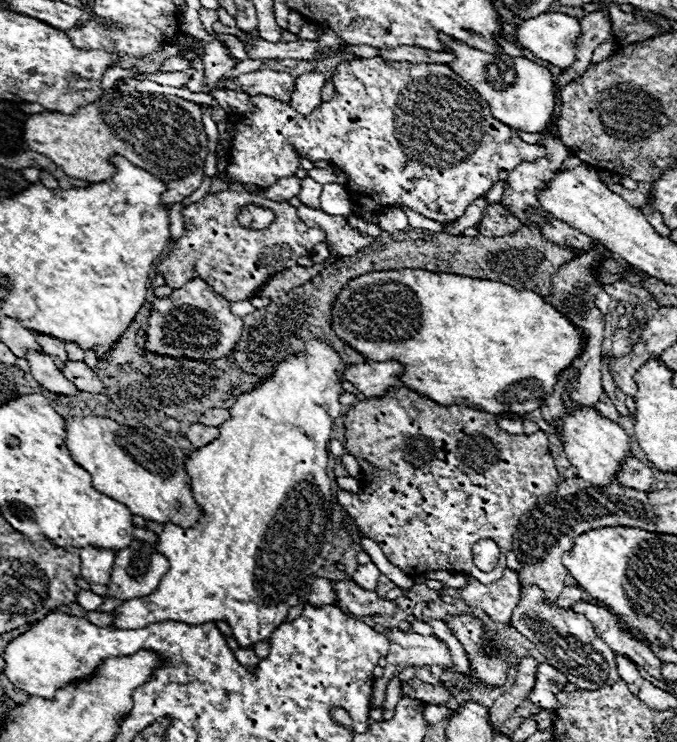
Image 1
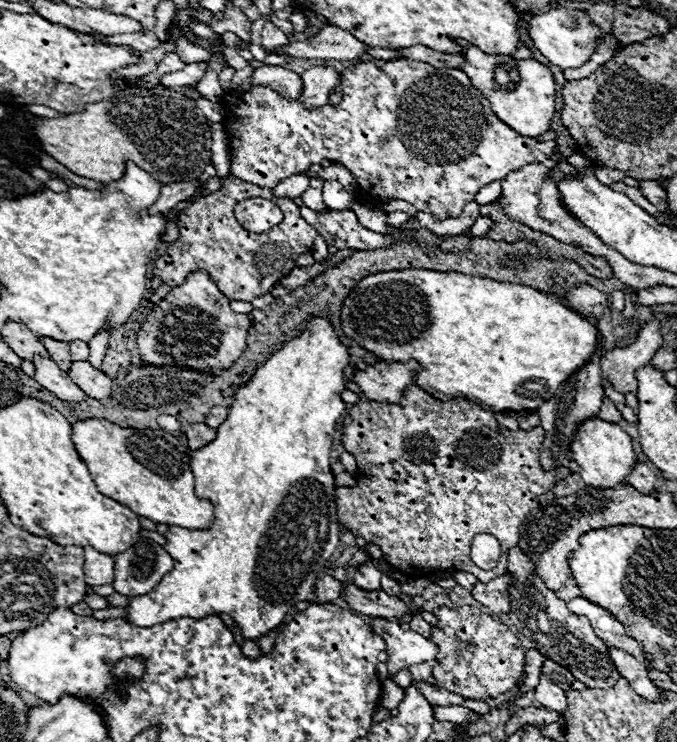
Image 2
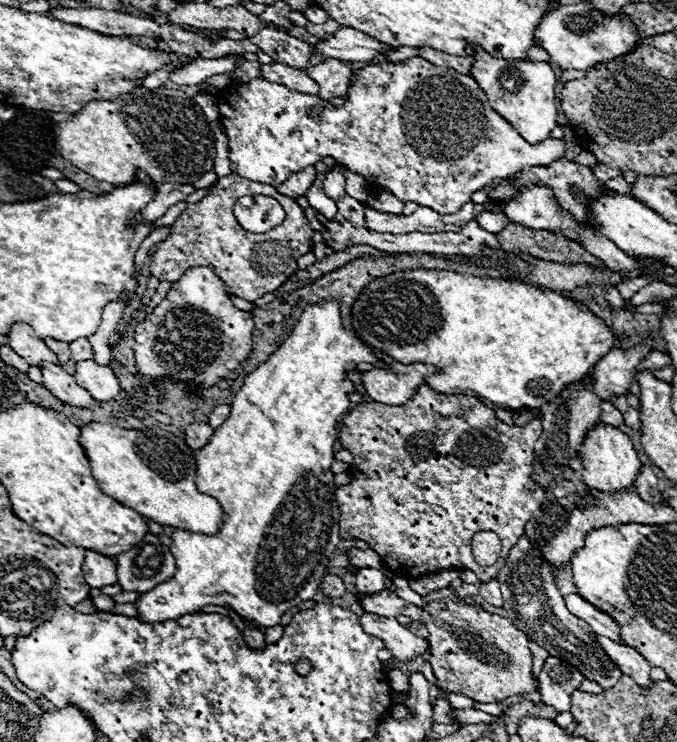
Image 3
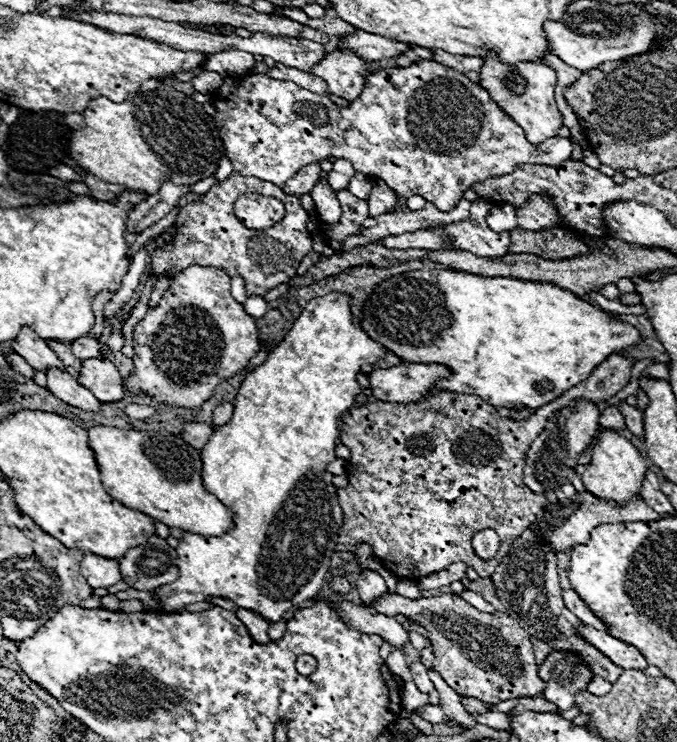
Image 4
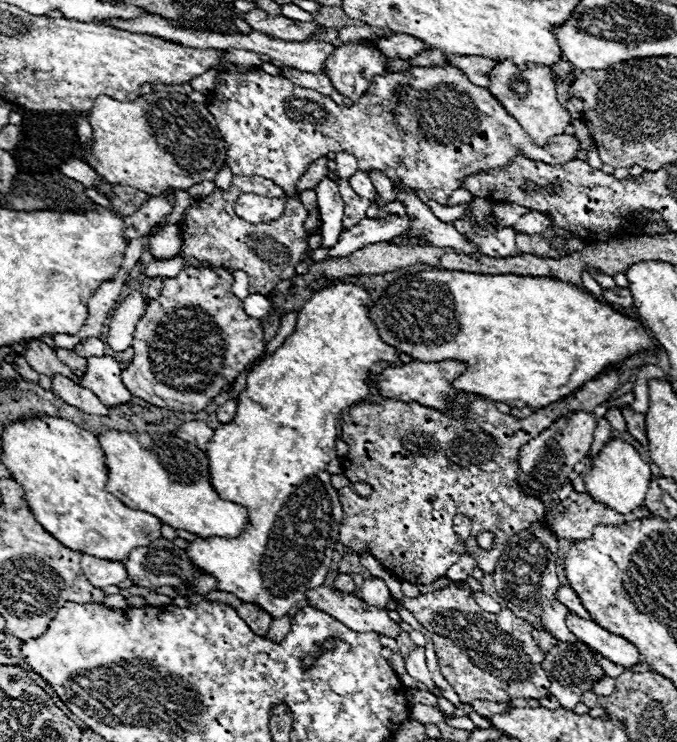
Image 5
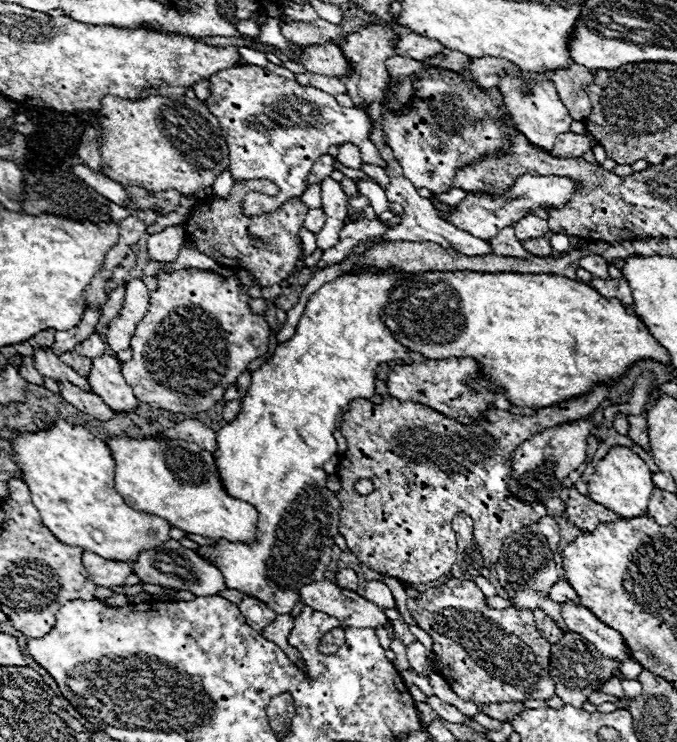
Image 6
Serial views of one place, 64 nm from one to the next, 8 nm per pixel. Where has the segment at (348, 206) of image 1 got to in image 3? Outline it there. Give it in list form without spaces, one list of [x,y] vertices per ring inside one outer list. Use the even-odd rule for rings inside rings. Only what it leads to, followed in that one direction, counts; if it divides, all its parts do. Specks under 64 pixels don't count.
[[[332,170],[330,174],[326,174],[326,180],[324,180],[324,192],[328,198],[332,198],[334,202],[338,202],[346,192],[344,192],[344,176],[342,176],[342,170]]]

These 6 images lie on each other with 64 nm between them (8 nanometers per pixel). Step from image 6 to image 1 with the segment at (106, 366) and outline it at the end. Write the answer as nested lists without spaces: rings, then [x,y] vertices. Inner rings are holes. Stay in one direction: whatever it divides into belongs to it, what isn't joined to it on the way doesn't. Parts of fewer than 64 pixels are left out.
[[[68,360],[62,368],[62,374],[78,388],[78,390],[88,390],[88,392],[102,392],[104,386],[100,382],[100,378],[84,364],[84,362],[72,362]]]

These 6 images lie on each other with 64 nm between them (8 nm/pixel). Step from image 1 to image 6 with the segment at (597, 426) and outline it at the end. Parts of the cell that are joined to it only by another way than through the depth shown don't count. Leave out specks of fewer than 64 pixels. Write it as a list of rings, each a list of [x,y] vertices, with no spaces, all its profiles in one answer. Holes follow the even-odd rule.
[[[614,446],[608,454],[596,464],[594,474],[588,476],[588,496],[602,504],[608,510],[614,510],[622,518],[636,518],[644,516],[648,510],[648,498],[652,494],[654,482],[652,472],[646,462],[626,446]]]

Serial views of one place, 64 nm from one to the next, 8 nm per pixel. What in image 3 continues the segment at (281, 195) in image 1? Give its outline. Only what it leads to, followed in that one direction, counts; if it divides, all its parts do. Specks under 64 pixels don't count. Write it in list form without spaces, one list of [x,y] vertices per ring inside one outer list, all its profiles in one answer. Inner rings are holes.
[[[308,166],[296,174],[292,174],[284,184],[280,184],[276,190],[280,194],[286,194],[290,198],[298,198],[298,196],[304,196],[306,190],[312,186],[312,182],[316,180],[316,170],[314,166]]]

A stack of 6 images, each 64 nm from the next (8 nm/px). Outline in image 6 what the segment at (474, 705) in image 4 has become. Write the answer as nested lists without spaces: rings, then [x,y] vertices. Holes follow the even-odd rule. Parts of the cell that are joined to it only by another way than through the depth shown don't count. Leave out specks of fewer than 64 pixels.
[[[500,702],[500,704],[480,704],[482,712],[490,718],[496,718],[496,720],[502,720],[506,722],[508,718],[514,718],[520,710],[524,710],[522,702]]]

